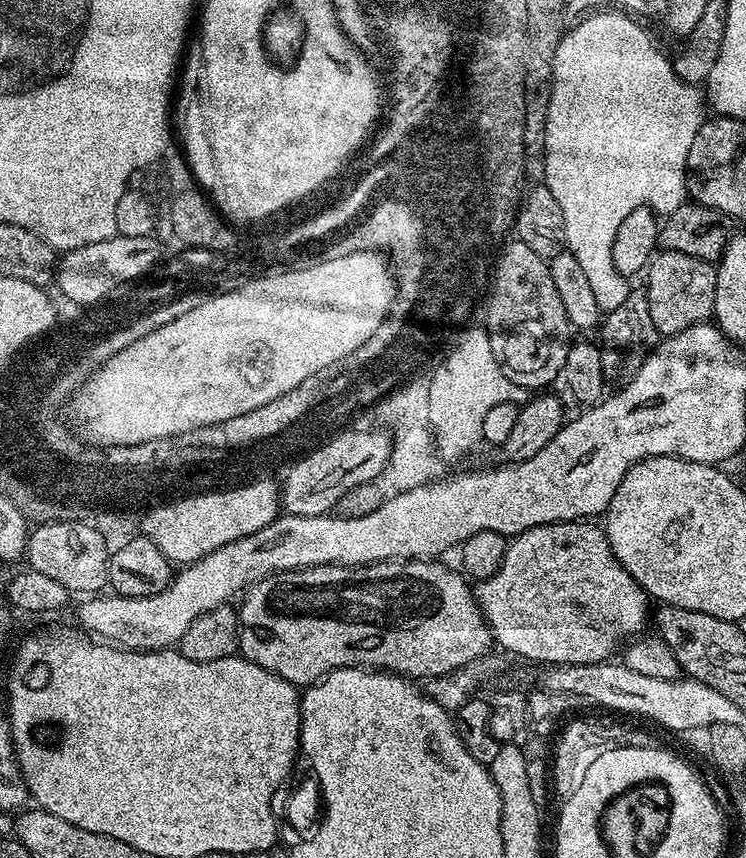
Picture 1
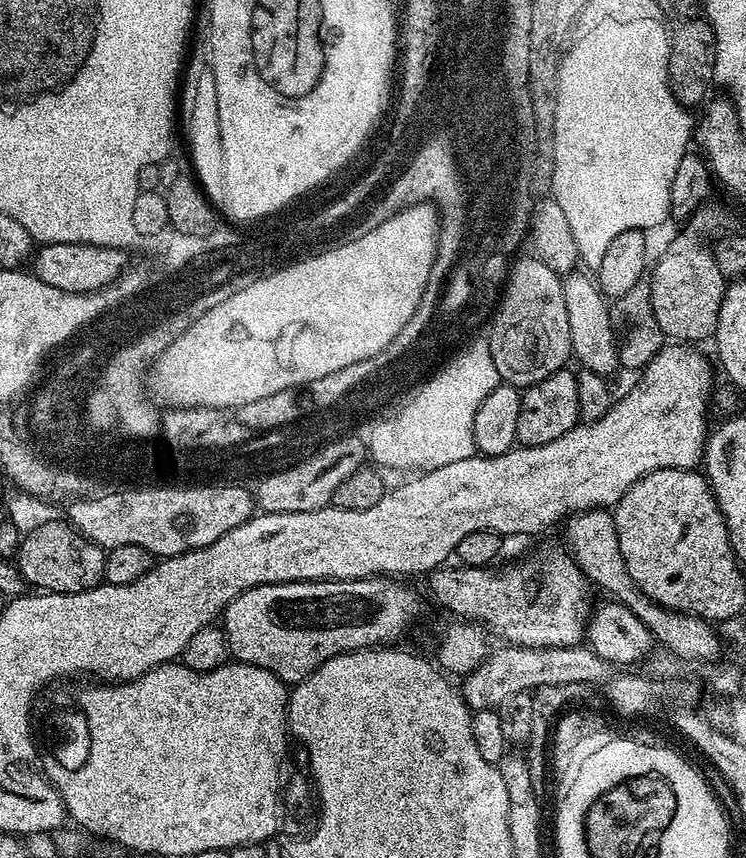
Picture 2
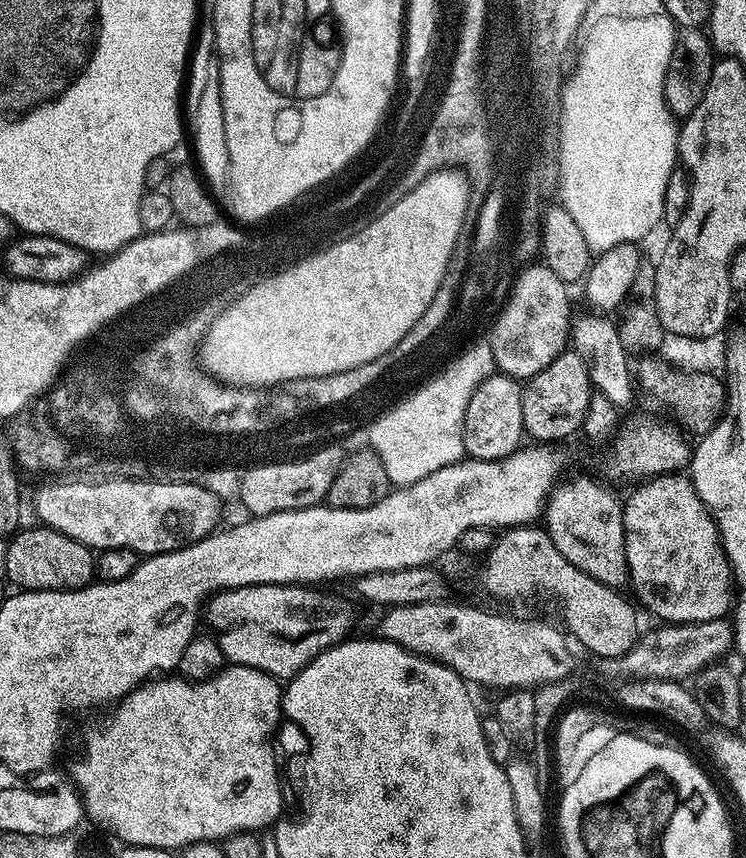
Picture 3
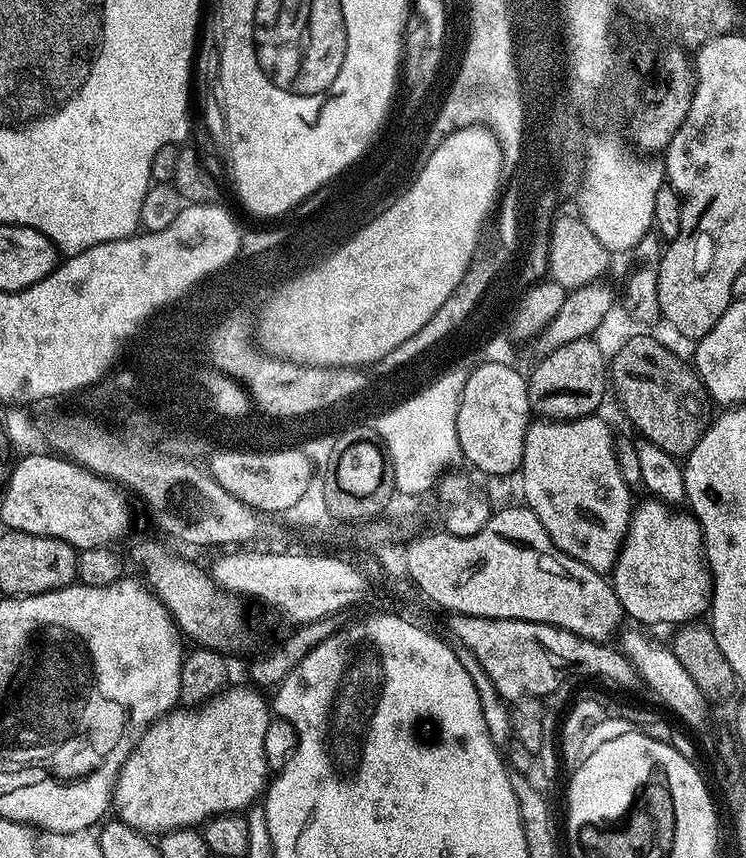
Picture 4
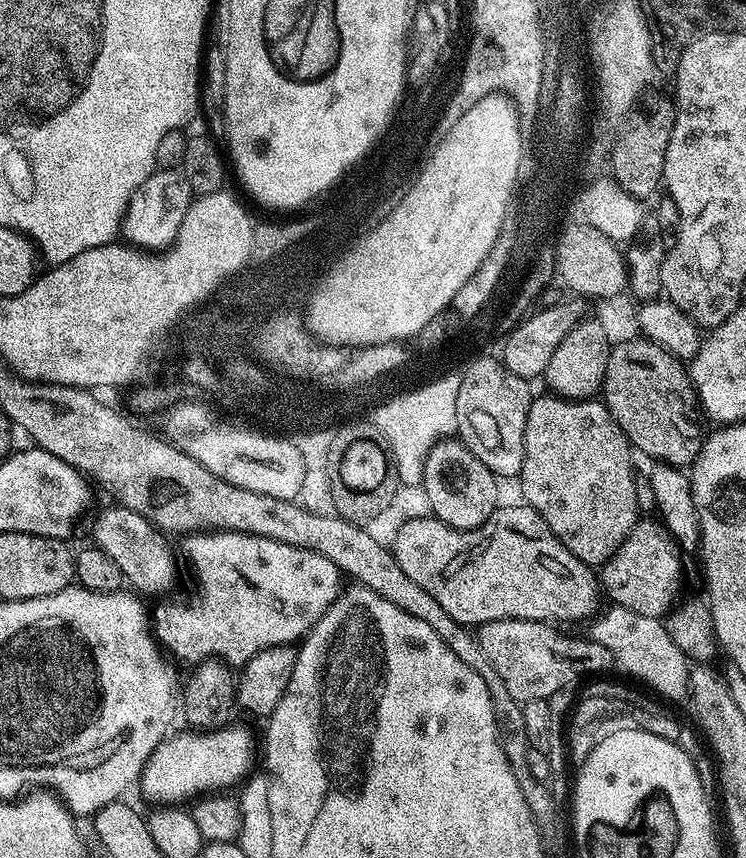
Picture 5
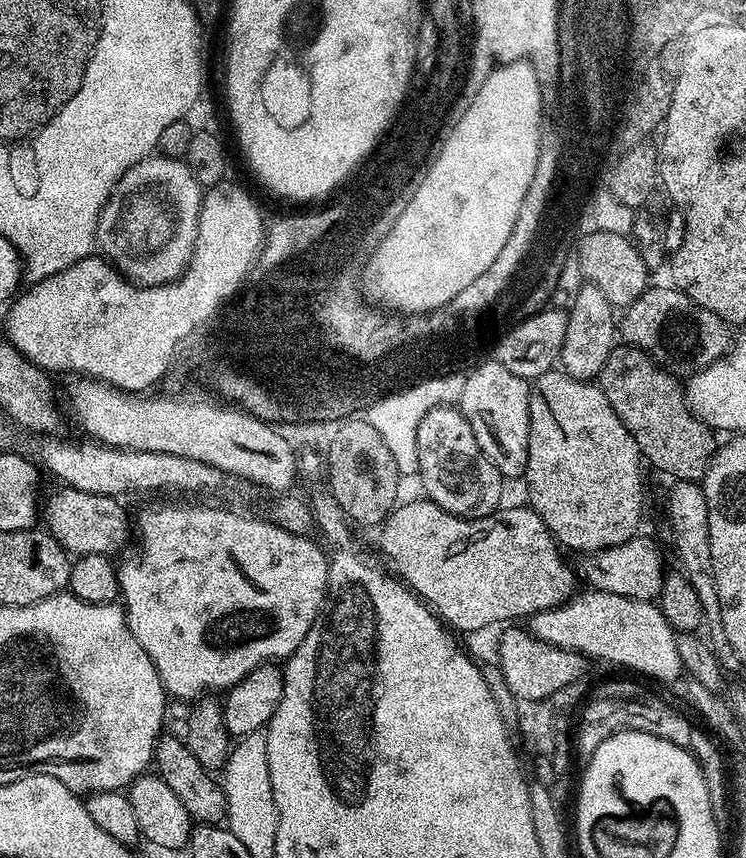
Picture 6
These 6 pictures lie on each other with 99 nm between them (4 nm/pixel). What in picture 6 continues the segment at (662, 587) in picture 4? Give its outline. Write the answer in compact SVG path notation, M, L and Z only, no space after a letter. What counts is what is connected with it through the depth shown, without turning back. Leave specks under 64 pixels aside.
M637 534L631 540L622 542L613 548L590 552L579 557L578 572L589 589L618 594L635 600L655 601L664 585L666 567L660 557L660 548L645 534Z

